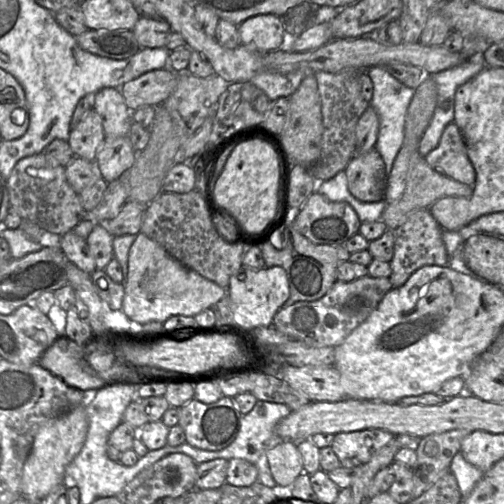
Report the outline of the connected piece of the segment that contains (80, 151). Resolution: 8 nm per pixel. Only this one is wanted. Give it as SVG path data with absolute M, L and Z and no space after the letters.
M90 109L70 131L68 143L75 156L95 161L104 140L101 118L94 109Z

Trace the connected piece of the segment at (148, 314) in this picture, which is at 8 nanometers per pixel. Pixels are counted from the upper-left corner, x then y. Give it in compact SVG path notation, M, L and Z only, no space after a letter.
M142 232L136 234L128 253L128 276L123 279L122 310L129 319L147 323L164 323L175 315L194 317L203 310L214 307L226 295L226 290L204 278L173 258L160 244Z

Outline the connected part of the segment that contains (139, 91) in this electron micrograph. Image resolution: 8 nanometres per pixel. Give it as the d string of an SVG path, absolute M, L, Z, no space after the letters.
M170 67L152 70L125 83L120 91L128 108L135 111L142 106L160 106L177 85L177 73Z

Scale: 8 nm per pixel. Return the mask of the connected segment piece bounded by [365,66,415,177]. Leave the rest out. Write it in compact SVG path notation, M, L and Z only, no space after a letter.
M372 66L365 69L373 83L373 95L369 106L373 107L379 117L379 132L375 149L381 155L387 177L390 175L393 163L403 145L405 131L405 117L415 89L402 84L392 76L384 66Z

